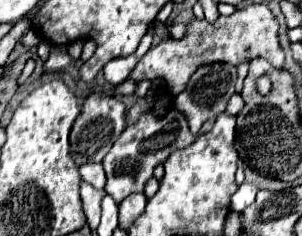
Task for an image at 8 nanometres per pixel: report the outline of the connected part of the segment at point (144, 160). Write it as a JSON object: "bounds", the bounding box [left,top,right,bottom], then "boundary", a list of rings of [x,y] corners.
{"bounds":[104,110,196,204],"boundary":[[[170,110],[164,118],[156,118],[152,112],[142,112],[136,122],[124,128],[124,132],[118,136],[114,146],[104,158],[104,170],[106,170],[106,192],[114,198],[116,204],[120,204],[126,196],[134,192],[144,192],[144,184],[152,178],[152,172],[158,164],[164,164],[166,158],[180,148],[186,148],[188,142],[192,142],[196,136],[190,132],[188,122],[182,114],[176,110]]]}

